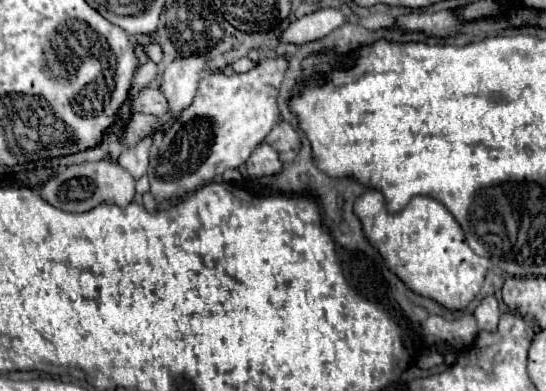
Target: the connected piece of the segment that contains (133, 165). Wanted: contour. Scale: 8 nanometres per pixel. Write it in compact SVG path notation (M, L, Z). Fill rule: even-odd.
M146 136L146 138L142 138L136 146L126 148L126 150L122 152L122 156L118 158L118 164L120 164L122 168L126 168L128 172L132 172L132 176L134 176L136 180L146 174L150 146L152 146L152 138Z

